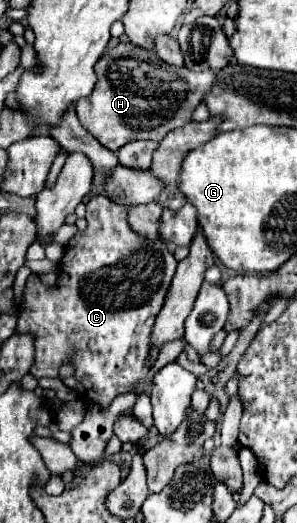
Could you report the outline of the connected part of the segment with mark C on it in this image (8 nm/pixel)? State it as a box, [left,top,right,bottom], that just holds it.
[16,195,178,409]

